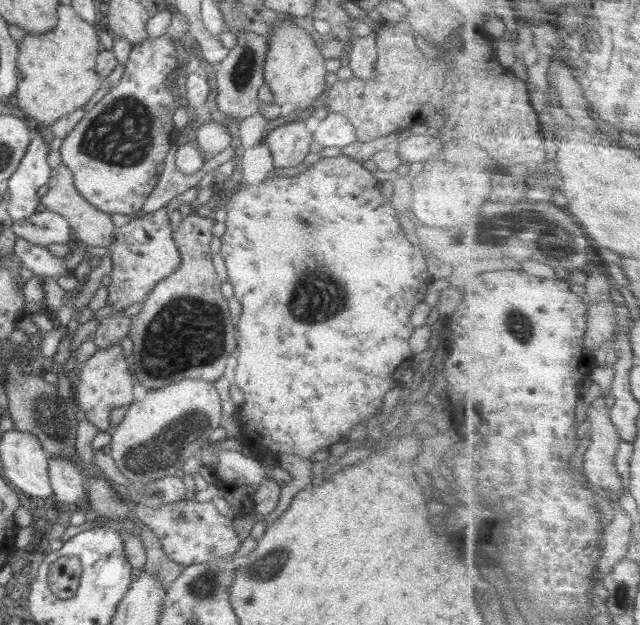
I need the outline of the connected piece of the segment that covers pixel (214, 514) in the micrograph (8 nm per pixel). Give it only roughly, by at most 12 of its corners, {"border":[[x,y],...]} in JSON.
{"border":[[212,501],[136,504],[167,557],[190,566],[242,544]]}

